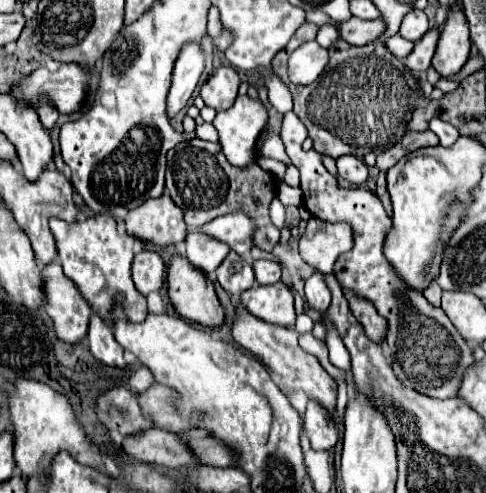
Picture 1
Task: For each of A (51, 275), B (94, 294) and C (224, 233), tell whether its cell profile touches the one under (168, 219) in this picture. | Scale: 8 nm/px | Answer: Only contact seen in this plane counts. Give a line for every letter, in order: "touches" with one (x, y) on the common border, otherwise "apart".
A: apart
B: touches (131, 235)
C: apart

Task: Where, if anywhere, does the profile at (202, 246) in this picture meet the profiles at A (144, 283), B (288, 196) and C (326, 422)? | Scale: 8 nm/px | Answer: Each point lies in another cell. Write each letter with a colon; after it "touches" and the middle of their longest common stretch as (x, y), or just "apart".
A: apart
B: apart
C: apart

